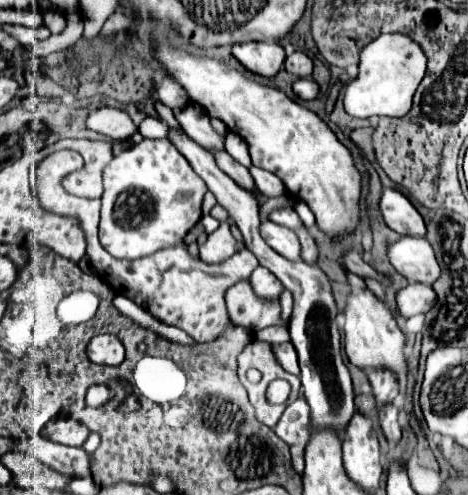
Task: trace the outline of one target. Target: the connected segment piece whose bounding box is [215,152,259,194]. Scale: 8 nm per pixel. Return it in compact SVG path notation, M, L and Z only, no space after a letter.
M215 152L215 162L227 176L231 176L231 180L235 180L235 184L239 184L241 188L247 188L249 192L255 192L255 194L259 192L249 170L239 162L235 162L227 152Z

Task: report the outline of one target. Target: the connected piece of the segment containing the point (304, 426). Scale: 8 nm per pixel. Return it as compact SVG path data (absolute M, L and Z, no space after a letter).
M299 396L291 402L275 426L275 434L287 442L291 450L291 462L295 472L303 474L305 468L305 446L309 442L309 408L307 400Z

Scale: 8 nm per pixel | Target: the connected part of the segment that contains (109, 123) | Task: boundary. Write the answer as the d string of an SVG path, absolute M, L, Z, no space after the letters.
M99 108L89 114L87 126L109 136L113 142L129 140L133 134L139 132L137 124L131 120L131 116L125 110L117 108Z

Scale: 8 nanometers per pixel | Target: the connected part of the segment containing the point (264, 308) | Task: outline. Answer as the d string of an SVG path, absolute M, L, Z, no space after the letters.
M241 280L239 284L231 286L225 292L225 302L227 302L227 310L229 310L233 324L239 324L239 326L249 328L253 332L257 332L265 326L273 326L273 324L275 326L287 326L281 322L279 304L261 302L253 294L249 280Z

